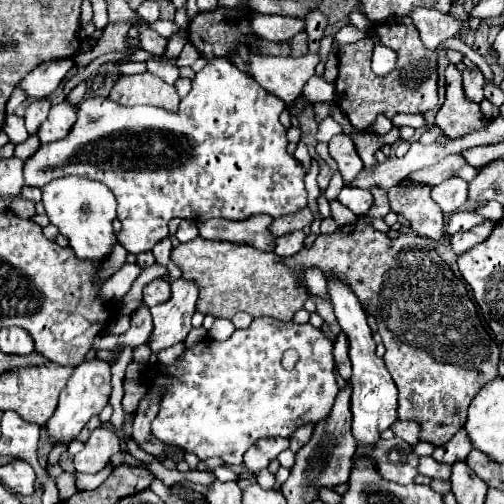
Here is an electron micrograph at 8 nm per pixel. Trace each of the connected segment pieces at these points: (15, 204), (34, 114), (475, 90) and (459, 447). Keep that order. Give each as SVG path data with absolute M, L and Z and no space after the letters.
M21 196L13 198L11 204L9 204L9 208L11 208L19 218L33 218L33 216L35 216L35 202L29 202L29 200L21 198Z
M39 100L39 102L33 102L27 112L25 112L25 128L29 134L37 134L39 126L47 120L47 114L49 114L49 108L51 104L47 100Z
M465 68L462 72L463 88L467 92L469 98L473 98L473 102L479 102L485 98L483 91L484 75L477 68Z
M461 428L457 432L457 436L453 436L453 440L449 444L443 444L441 448L435 448L431 458L437 460L437 462L447 462L447 464L455 464L455 462L461 462L467 458L467 454L471 452L471 444L469 444L469 438L465 436L465 430Z

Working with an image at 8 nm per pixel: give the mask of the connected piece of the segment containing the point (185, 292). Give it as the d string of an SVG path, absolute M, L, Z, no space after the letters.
M175 280L171 284L171 300L151 308L153 314L153 332L147 338L151 354L159 354L163 348L169 348L189 334L191 316L195 314L195 302L199 298L197 284L189 280Z

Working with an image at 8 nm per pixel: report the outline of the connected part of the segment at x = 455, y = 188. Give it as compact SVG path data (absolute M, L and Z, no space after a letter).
M449 178L431 190L431 198L443 214L453 214L467 202L467 182L461 178Z

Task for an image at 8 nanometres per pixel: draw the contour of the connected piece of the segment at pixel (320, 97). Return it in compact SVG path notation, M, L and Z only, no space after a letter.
M314 75L308 80L302 94L312 103L335 100L335 86Z

